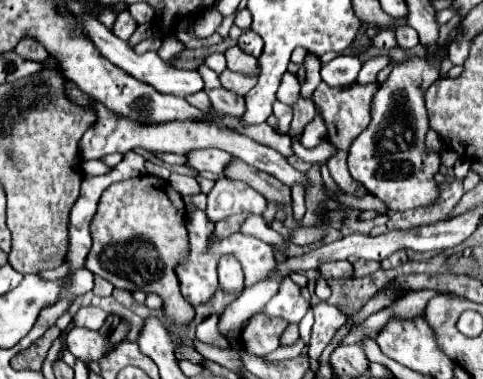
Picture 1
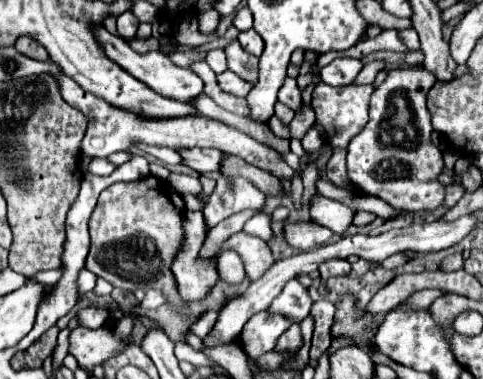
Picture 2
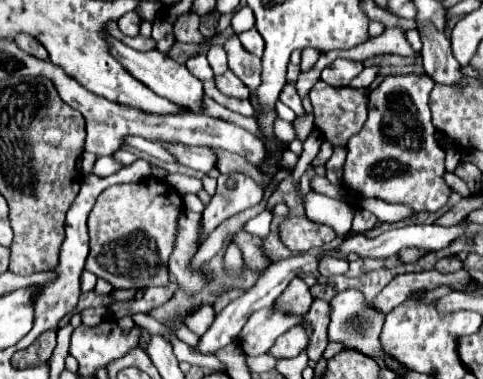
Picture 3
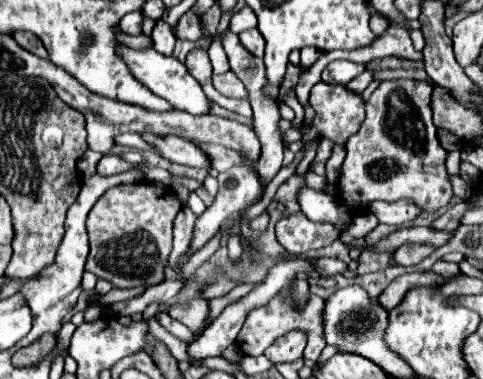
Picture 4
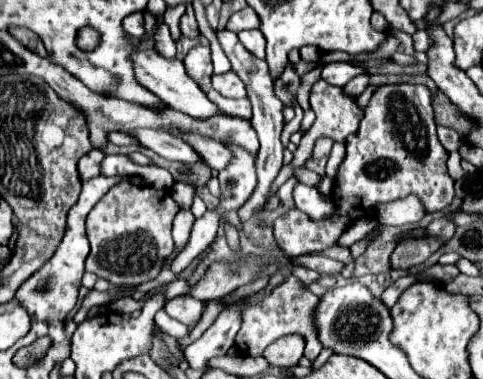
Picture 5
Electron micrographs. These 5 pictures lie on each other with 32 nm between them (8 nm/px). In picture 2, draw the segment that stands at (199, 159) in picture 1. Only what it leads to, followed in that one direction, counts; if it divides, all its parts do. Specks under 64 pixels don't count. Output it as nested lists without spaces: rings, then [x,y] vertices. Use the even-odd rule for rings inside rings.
[[[188,148],[184,152],[178,152],[182,158],[182,164],[190,166],[192,170],[206,174],[206,172],[218,172],[222,162],[222,152],[214,148]]]

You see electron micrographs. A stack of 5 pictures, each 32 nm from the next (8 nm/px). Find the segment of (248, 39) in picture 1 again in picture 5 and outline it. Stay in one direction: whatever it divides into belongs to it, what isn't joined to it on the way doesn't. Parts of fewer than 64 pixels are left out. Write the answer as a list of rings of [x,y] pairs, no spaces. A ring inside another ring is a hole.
[[[244,30],[244,32],[238,34],[238,38],[248,52],[252,52],[256,58],[264,60],[266,44],[264,44],[264,34],[260,30]]]

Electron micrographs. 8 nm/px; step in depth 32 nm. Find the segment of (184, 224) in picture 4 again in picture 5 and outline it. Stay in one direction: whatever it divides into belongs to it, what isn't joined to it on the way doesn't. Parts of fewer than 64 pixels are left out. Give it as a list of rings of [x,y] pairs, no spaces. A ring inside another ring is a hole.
[[[180,210],[174,218],[174,244],[178,250],[184,250],[188,238],[190,238],[190,230],[194,224],[194,216],[190,210]]]

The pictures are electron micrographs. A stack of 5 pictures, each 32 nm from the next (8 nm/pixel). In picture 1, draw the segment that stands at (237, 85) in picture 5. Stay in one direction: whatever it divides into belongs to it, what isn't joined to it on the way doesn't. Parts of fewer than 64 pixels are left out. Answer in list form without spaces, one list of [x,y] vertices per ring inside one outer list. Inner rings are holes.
[[[224,70],[220,74],[220,82],[226,90],[230,92],[236,92],[238,96],[246,96],[248,90],[256,84],[256,78],[248,78],[248,76],[242,76],[242,74],[236,74],[232,70]]]

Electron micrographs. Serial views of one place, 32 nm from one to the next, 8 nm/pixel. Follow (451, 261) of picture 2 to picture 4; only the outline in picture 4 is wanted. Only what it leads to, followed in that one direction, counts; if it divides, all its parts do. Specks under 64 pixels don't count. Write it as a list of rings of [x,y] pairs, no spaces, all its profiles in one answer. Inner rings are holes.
[[[438,260],[438,262],[432,266],[432,272],[438,274],[438,276],[444,276],[444,278],[450,278],[450,276],[456,276],[460,270],[458,270],[458,264],[448,264],[448,262]]]

